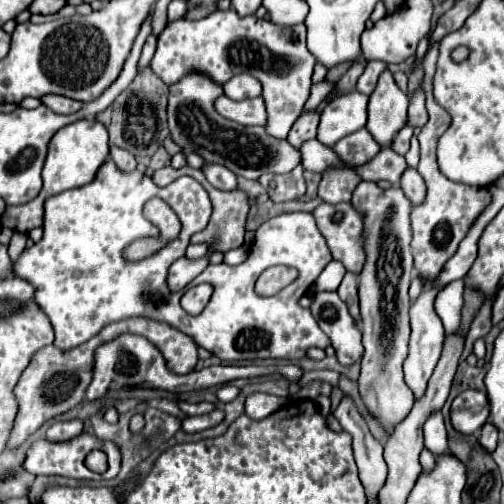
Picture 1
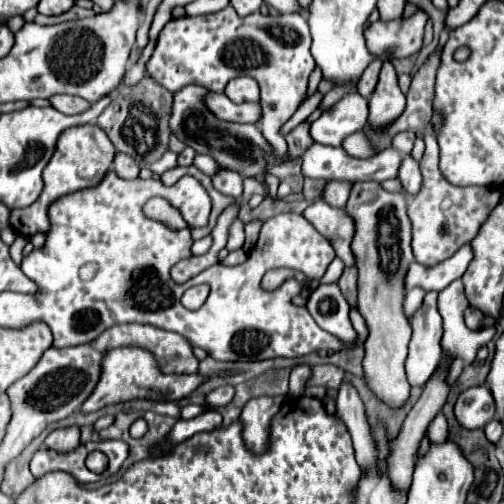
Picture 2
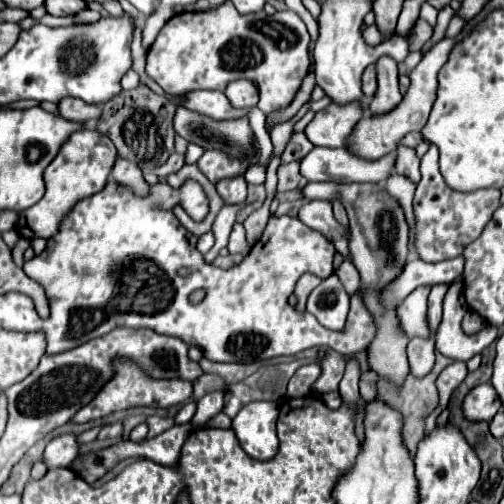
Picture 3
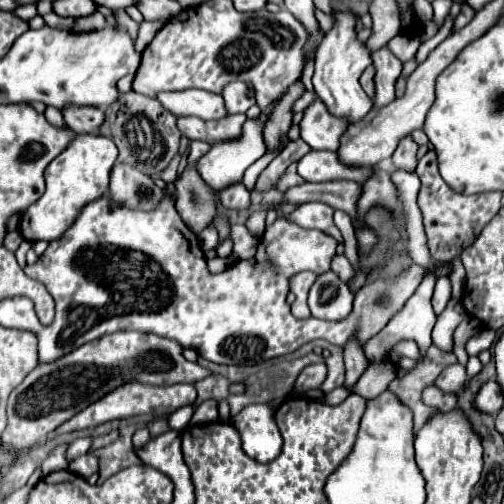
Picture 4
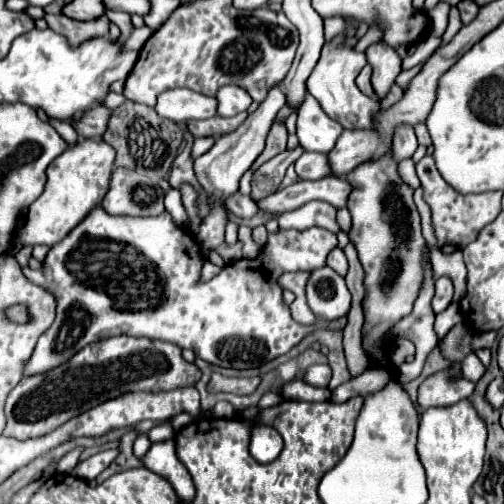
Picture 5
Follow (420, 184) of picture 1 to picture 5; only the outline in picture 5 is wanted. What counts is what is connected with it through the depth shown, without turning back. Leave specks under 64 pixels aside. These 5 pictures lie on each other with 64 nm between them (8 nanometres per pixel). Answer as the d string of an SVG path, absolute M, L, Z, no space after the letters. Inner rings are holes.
M400 124L400 128L396 128L394 132L394 140L392 140L392 150L394 150L394 158L402 160L402 158L410 158L416 150L418 142L416 142L416 134L414 128L408 124Z

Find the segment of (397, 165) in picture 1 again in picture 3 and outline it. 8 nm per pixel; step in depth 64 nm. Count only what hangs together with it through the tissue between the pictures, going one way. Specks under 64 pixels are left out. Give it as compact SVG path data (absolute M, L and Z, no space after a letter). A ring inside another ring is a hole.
M316 146L300 162L300 174L308 182L384 182L394 164L394 154L368 162L352 156L346 148Z

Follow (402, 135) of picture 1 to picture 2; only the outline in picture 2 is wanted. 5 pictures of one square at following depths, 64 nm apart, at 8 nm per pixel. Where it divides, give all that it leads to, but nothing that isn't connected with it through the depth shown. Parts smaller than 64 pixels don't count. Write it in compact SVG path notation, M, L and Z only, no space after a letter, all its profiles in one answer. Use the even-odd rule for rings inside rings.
M400 132L394 140L392 140L392 146L396 150L400 150L402 154L410 154L412 152L412 146L414 146L414 140L416 140L416 134L414 132Z

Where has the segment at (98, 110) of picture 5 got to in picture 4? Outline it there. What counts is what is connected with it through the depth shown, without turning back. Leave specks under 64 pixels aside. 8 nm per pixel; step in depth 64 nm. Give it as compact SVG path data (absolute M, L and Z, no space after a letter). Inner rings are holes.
M68 106L64 108L64 120L76 134L98 134L100 124L104 124L104 110L102 108L80 108Z

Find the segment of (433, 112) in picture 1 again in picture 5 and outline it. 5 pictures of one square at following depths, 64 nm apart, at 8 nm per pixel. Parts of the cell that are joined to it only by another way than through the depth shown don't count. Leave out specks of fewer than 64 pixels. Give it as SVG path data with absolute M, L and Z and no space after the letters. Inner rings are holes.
M424 156L416 164L416 172L418 172L418 178L424 186L424 200L432 208L432 224L434 224L434 230L436 230L438 248L442 252L450 254L450 252L462 250L466 244L476 240L478 232L500 214L500 200L502 200L500 190L482 192L482 194L460 194L460 192L452 190L452 186L446 184L446 180L440 176L440 172L434 166L432 156Z

